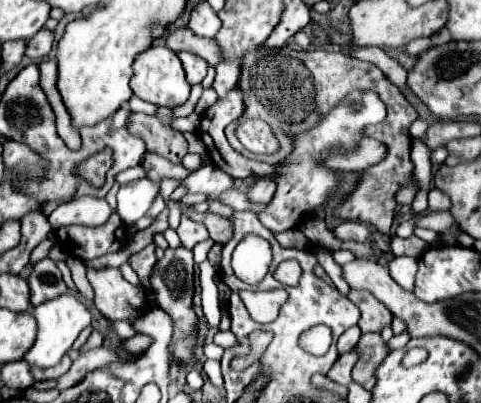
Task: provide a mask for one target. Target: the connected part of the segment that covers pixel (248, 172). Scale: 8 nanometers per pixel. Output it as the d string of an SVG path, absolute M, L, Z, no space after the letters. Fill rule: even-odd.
M237 85L237 87L233 87L233 89L227 93L227 97L217 99L217 101L201 115L201 123L199 123L197 135L199 135L201 141L205 143L211 161L213 161L221 171L225 171L227 175L237 177L237 179L269 177L269 175L275 173L275 167L273 167L273 165L267 165L267 163L257 161L257 159L247 159L247 157L243 157L241 153L237 153L237 151L229 145L229 141L227 141L227 137L225 137L225 127L227 127L229 123L237 121L241 115L243 115L243 91L239 91L239 85ZM269 167L273 167L273 169L269 169ZM267 169L269 169L269 173L265 173Z

